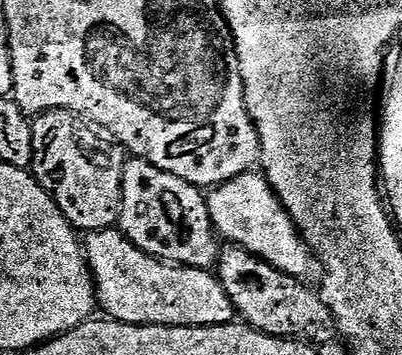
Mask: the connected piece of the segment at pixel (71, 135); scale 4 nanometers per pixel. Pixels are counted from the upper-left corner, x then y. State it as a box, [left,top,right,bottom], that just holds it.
[30,109,125,234]

